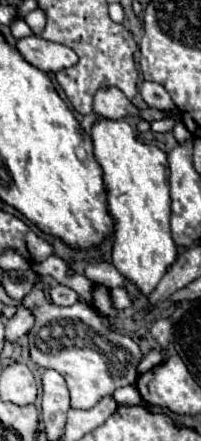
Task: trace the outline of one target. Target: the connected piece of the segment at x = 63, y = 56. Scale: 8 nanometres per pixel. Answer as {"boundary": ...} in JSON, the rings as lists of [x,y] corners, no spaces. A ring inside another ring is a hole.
{"boundary":[[[36,35],[20,39],[16,43],[16,49],[22,53],[22,57],[28,63],[32,63],[34,67],[46,73],[58,73],[78,63],[78,55],[70,47],[54,41],[46,41]]]}

